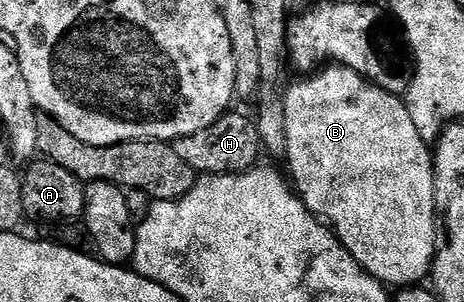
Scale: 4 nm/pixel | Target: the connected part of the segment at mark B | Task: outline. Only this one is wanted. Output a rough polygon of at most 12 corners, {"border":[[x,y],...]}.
{"border":[[327,66],[283,96],[300,200],[384,286],[435,263],[400,97]]}

